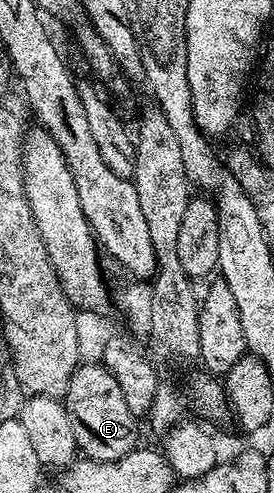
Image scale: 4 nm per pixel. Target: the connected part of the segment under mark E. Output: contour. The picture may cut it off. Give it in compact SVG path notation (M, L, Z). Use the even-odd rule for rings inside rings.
M82 362L74 371L71 381L67 385L63 396L64 407L70 417L71 427L80 454L87 459L96 459L98 463L115 463L124 455L129 455L138 446L137 423L138 420L127 409L127 401L123 401L123 389L119 389L119 381L100 362Z

